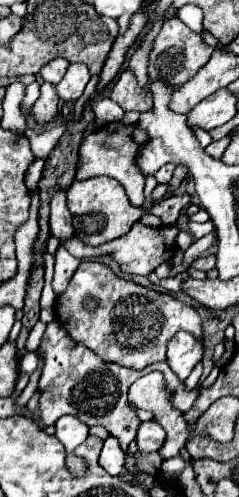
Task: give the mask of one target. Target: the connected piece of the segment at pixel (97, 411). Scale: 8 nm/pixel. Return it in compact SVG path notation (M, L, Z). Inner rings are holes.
M57 321L47 323L47 329L41 339L39 349L43 355L43 371L41 371L41 379L39 379L41 423L53 425L63 415L75 415L79 421L83 421L89 427L103 425L113 437L119 439L121 449L125 454L133 455L137 465L141 469L149 469L151 473L159 473L159 467L161 467L161 456L157 451L150 454L127 452L129 443L137 435L137 423L139 423L139 417L127 407L127 389L131 387L131 383L149 371L155 371L155 369L163 371L165 383L169 383L169 389L173 391L173 403L177 403L179 411L189 411L193 407L193 403L197 401L199 391L211 387L219 375L219 369L213 369L211 375L207 375L195 389L187 389L185 383L179 381L179 377L171 371L167 361L153 363L141 371L125 369L115 363L105 363L99 355L93 355L93 351L89 351L87 347L73 343L73 339L69 339L69 335L65 335L65 329Z

